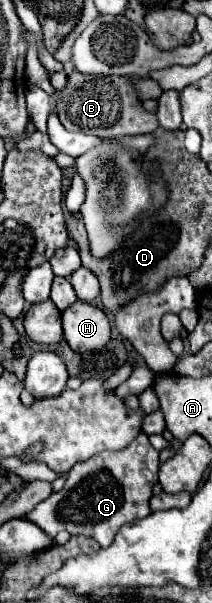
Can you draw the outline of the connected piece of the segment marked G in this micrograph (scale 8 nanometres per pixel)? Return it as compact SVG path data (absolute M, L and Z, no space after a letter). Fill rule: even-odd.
M141 432L127 448L121 452L101 452L87 462L75 464L67 476L65 486L59 492L39 502L31 512L25 514L25 520L37 524L49 538L55 538L61 530L71 536L89 536L95 538L101 548L109 546L117 530L133 520L141 520L151 514L149 498L151 490L157 484L159 470L159 452L149 444L147 436ZM137 446L147 446L147 454L141 456Z

